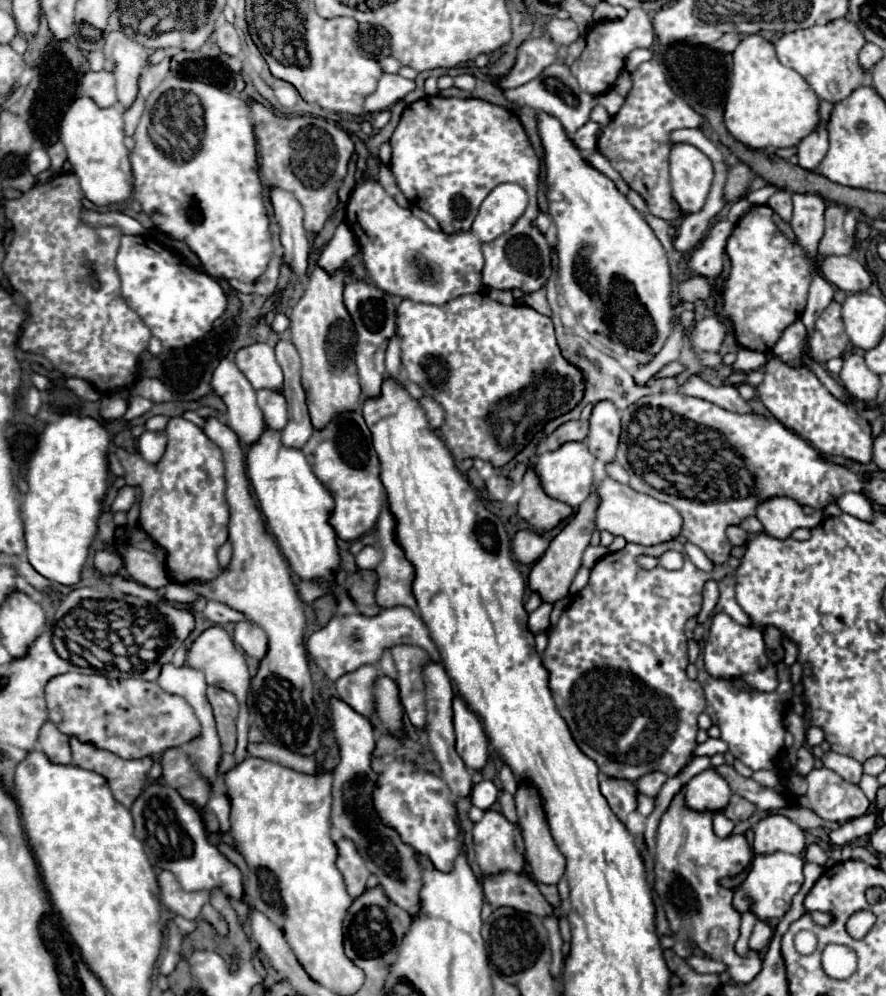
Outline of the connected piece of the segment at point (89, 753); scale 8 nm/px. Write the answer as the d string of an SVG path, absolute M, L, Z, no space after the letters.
M76 736L70 740L72 746L72 764L98 772L108 778L114 798L130 808L134 800L142 794L146 774L152 766L152 758L138 758L138 760L124 760L108 750L96 748L90 742L82 742Z

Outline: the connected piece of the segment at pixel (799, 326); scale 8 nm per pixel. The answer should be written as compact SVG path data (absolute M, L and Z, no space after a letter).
M798 318L794 324L790 324L784 334L780 336L780 340L776 342L776 346L772 348L774 354L782 360L782 362L792 362L796 366L802 364L802 352L806 352L804 342L806 340L806 326L802 324L802 320Z

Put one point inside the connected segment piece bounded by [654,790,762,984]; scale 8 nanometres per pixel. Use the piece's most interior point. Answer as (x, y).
(691, 860)

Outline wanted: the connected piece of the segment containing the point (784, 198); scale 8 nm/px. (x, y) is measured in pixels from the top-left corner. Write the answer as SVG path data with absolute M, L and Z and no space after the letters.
M778 190L774 196L770 196L768 206L770 206L784 222L790 222L790 218L792 218L792 196L790 196L790 192Z

